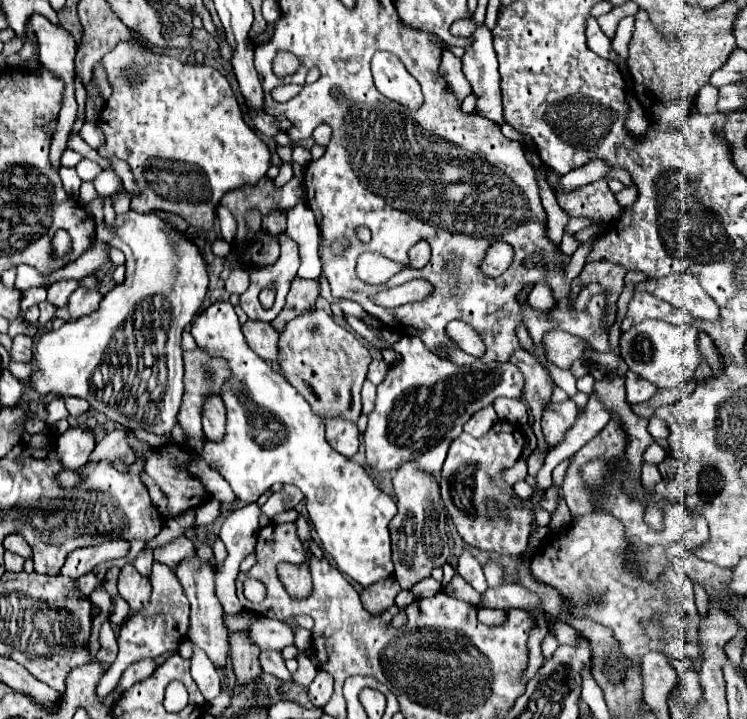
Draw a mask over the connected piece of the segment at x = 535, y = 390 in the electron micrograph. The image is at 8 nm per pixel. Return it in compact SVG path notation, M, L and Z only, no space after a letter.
M517 349L511 357L509 357L509 363L513 363L525 377L525 401L529 405L529 411L533 415L533 427L537 425L539 429L539 421L541 421L541 411L545 409L545 405L549 403L549 395L551 395L551 387L553 387L553 379L547 375L547 371L541 367L541 363L537 363L525 349Z

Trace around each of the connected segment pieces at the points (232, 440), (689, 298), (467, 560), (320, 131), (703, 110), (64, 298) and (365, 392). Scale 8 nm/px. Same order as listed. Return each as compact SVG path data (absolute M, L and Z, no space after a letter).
M229 301L213 303L203 309L191 323L191 335L201 351L205 351L209 357L223 357L229 361L231 369L229 381L221 387L219 393L227 409L225 437L221 437L221 441L205 439L201 459L211 469L215 469L245 503L255 503L273 483L291 483L299 487L307 501L307 511L319 535L319 541L343 575L351 577L361 587L369 587L381 579L391 577L393 561L387 525L397 513L395 501L379 487L375 487L369 473L359 463L333 451L333 447L325 441L323 421L313 415L305 397L301 397L301 393L297 393L297 389L293 389L293 385L289 385L279 371L271 369L257 353L249 349L237 321L237 313Z
M689 271L663 277L663 285L659 283L659 279L657 281L653 279L653 281L635 285L635 289L649 291L649 293L665 299L667 303L673 303L675 307L687 309L697 319L713 321L719 317L717 303L703 291L703 287L699 285L699 279Z
M465 547L463 553L461 553L461 557L459 557L457 573L459 573L471 587L475 587L479 593L485 593L485 591L489 589L489 587L487 587L487 581L485 581L485 575L483 575L483 569L481 569L481 565L477 563L477 559L471 557L469 547Z
M321 125L321 127L317 127L317 129L313 131L313 139L315 139L315 143L321 145L321 147L325 147L325 145L329 143L329 137L331 137L331 127L329 127L329 125Z
M709 83L699 91L699 97L697 97L697 109L701 115L709 115L709 113L719 113L717 109L717 89L711 87Z
M59 281L59 283L53 283L49 289L47 289L47 301L53 303L55 307L65 307L67 301L69 301L69 295L81 287L79 281Z
M365 381L361 389L363 415L369 415L373 411L373 401L375 401L375 385L371 381Z

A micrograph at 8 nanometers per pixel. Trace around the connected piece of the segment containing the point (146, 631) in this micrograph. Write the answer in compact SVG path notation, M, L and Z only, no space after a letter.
M153 563L153 573L149 579L151 579L151 587L153 587L149 605L143 607L141 611L133 613L125 621L125 625L121 627L121 633L119 633L119 655L117 655L115 663L111 665L111 669L97 683L97 699L101 703L105 701L105 693L115 689L117 681L121 679L123 669L127 669L133 661L145 659L145 657L155 659L155 657L165 655L165 653L175 653L179 649L179 643L187 641L189 601L183 593L181 583L177 581L177 575L173 575L173 571L167 565Z

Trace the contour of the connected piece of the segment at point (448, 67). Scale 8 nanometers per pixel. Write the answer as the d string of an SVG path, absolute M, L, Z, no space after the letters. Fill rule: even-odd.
M443 51L439 71L441 71L441 77L447 81L447 85L457 93L459 101L463 101L471 93L471 85L461 71L461 59L457 59L451 51Z

